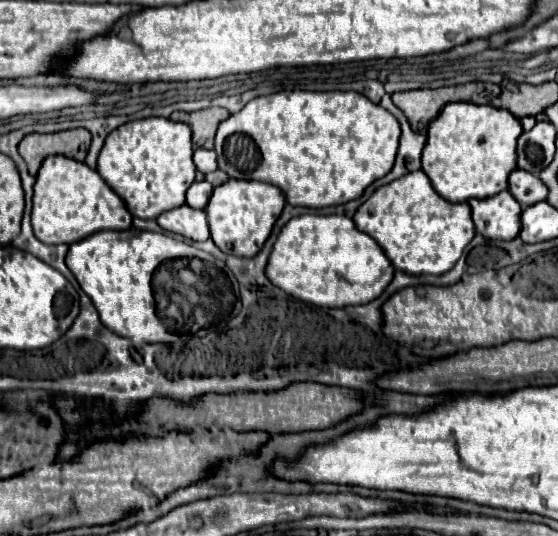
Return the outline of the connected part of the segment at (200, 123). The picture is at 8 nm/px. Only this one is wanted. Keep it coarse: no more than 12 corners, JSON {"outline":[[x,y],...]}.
{"outline":[[226,108],[174,112],[170,118],[192,128],[194,148],[214,148]]}

